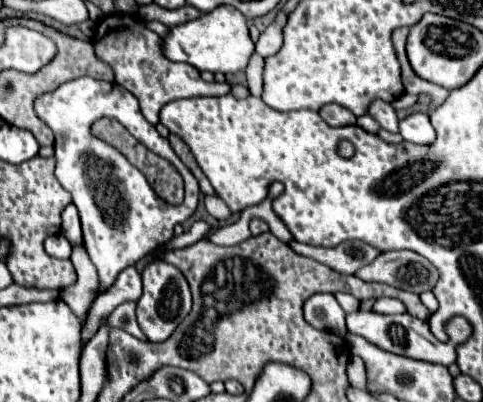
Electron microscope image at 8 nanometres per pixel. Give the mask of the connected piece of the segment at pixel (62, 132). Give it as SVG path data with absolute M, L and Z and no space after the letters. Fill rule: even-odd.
M89 76L65 82L55 92L39 96L35 100L35 112L55 134L55 176L73 196L73 204L79 210L83 244L99 274L97 292L103 294L113 286L121 270L137 264L153 248L173 238L175 224L185 222L197 208L199 182L177 158L169 140L161 138L155 126L147 124L137 98L115 82L99 82ZM103 116L119 120L145 148L169 160L177 168L185 180L185 200L179 206L161 200L145 180L143 172L131 166L119 150L89 134L91 124Z

